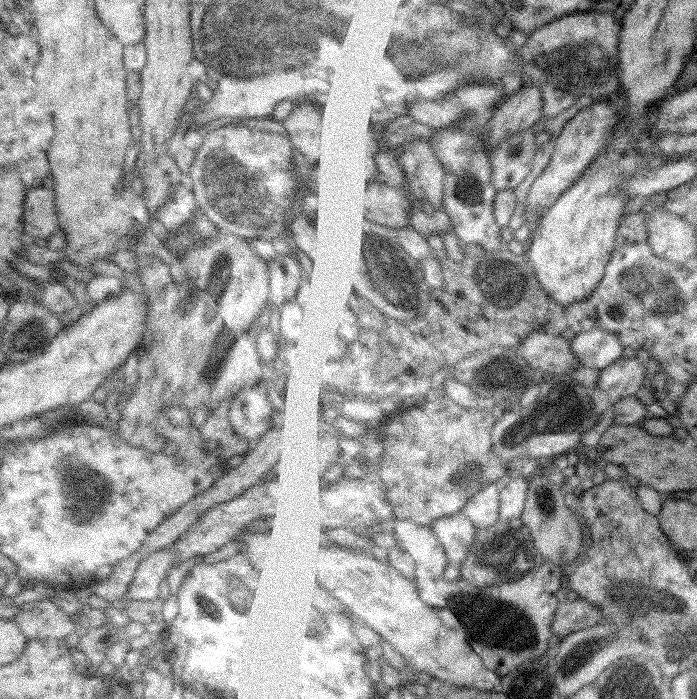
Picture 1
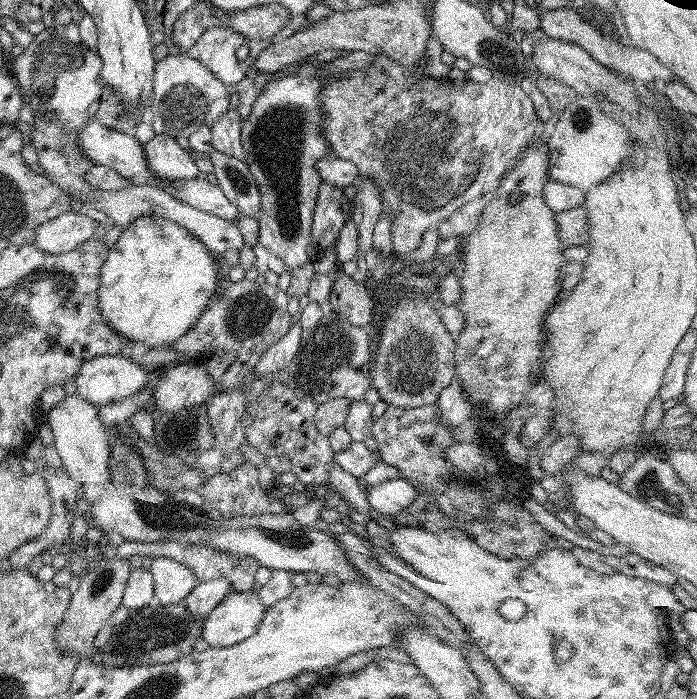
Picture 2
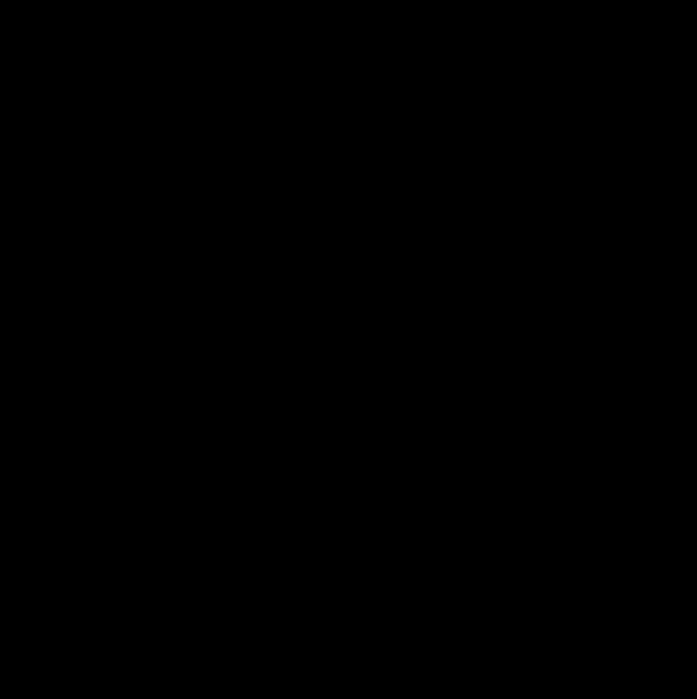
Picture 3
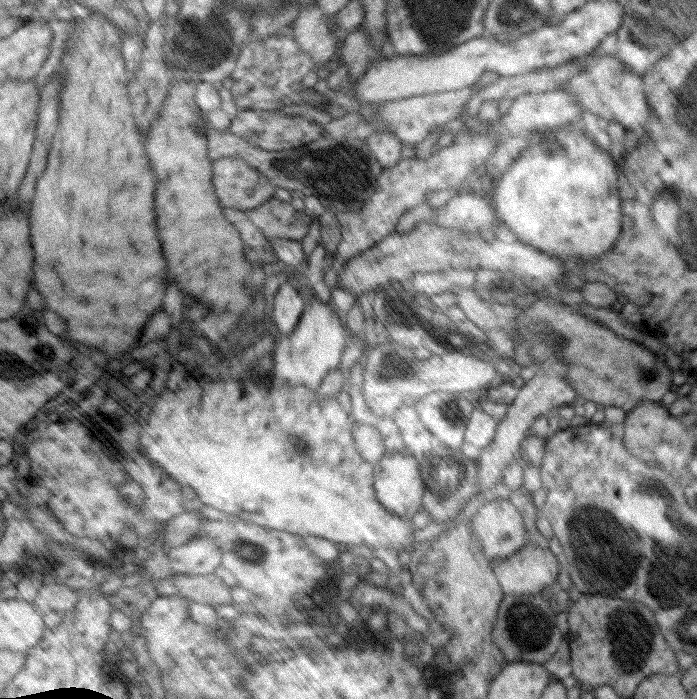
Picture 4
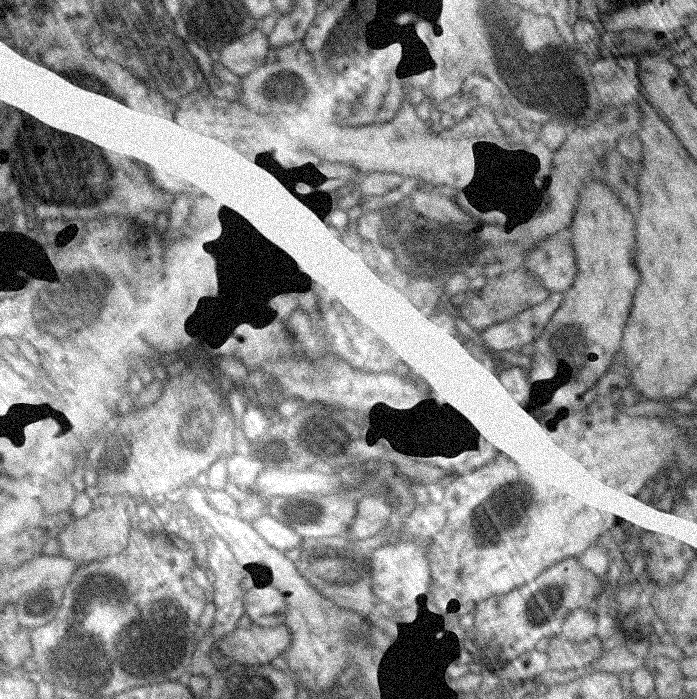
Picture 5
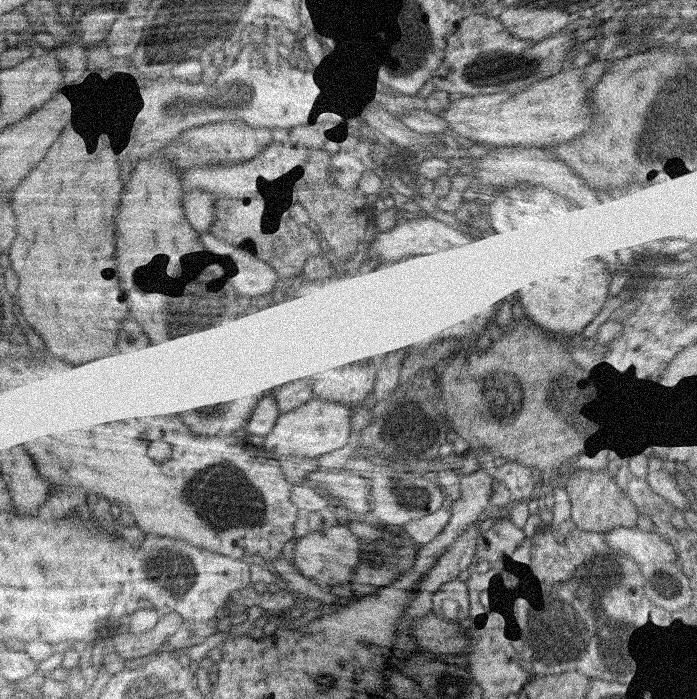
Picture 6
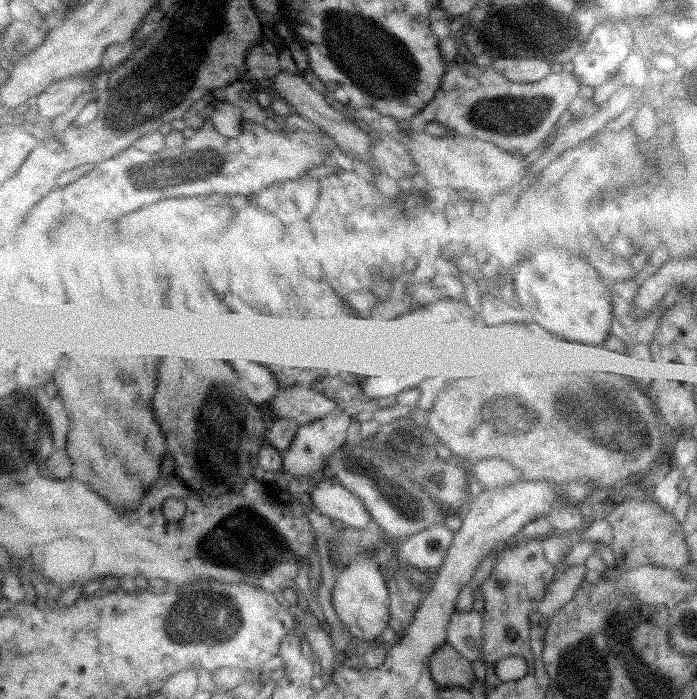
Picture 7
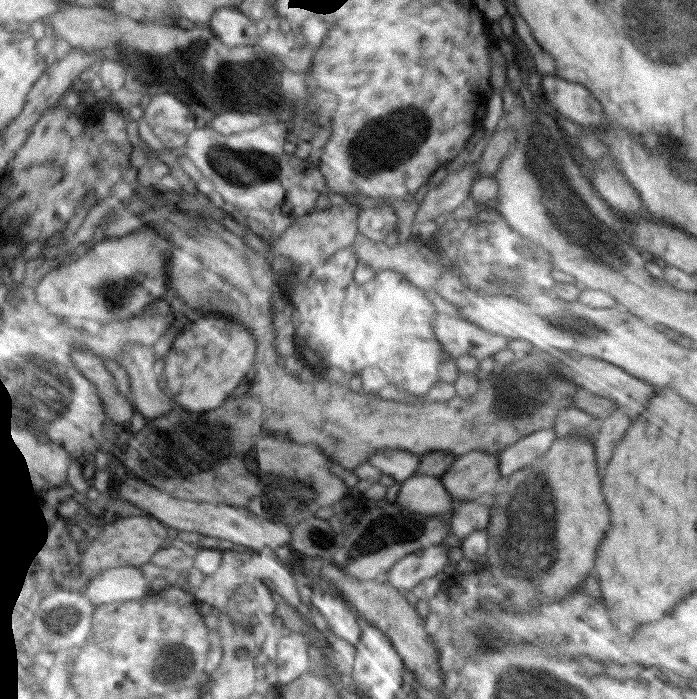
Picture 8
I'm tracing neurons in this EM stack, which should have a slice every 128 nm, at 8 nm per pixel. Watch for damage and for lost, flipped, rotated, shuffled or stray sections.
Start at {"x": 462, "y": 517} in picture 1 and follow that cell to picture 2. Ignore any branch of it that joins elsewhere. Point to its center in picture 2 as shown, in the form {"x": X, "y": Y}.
{"x": 203, "y": 598}

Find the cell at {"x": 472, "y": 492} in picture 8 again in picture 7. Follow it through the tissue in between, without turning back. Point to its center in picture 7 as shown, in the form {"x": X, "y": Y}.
{"x": 305, "y": 404}

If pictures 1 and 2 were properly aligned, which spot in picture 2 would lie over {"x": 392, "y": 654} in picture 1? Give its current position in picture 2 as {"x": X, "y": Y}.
{"x": 262, "y": 692}

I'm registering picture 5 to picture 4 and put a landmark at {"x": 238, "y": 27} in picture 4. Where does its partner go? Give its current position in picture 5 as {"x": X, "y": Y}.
{"x": 499, "y": 64}

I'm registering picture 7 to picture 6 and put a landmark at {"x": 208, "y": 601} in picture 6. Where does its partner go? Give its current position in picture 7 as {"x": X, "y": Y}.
{"x": 264, "y": 653}

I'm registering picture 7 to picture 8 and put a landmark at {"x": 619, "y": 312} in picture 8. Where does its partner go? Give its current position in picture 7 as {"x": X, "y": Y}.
{"x": 125, "y": 154}

